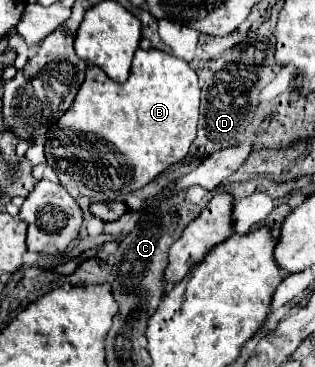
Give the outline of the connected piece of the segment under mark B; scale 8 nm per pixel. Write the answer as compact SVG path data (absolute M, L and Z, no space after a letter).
M150 48L150 50L140 50L134 54L134 60L132 60L132 70L130 70L130 78L124 82L124 84L118 84L114 80L110 80L102 70L94 68L94 66L88 66L86 70L86 80L82 82L72 106L68 108L68 112L64 112L64 116L58 120L56 128L48 130L46 132L46 162L48 166L54 168L54 172L58 174L62 186L78 196L88 196L96 202L112 202L112 200L120 200L122 196L134 192L134 190L140 190L144 188L148 182L152 182L158 174L162 174L168 166L184 160L184 156L188 154L190 150L190 144L194 142L196 138L196 124L198 124L198 108L200 108L200 84L198 84L198 76L196 72L188 66L188 62L180 60L180 58L174 58L172 54L164 52L164 50L156 50L156 48Z

